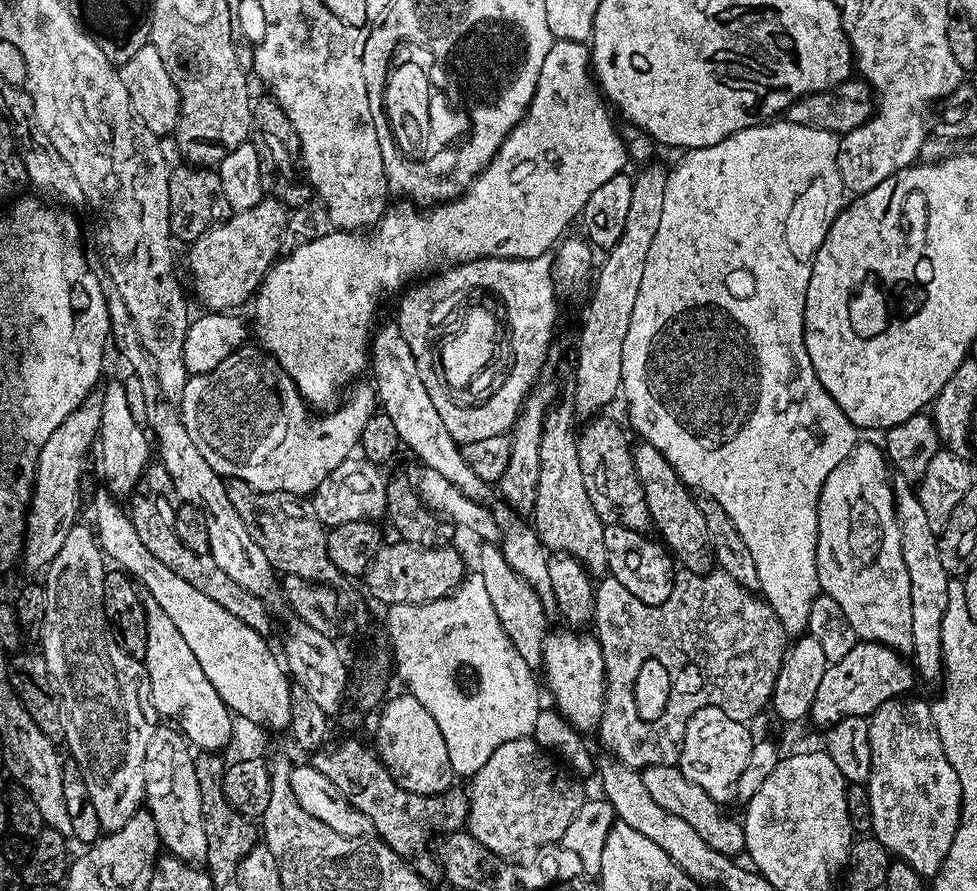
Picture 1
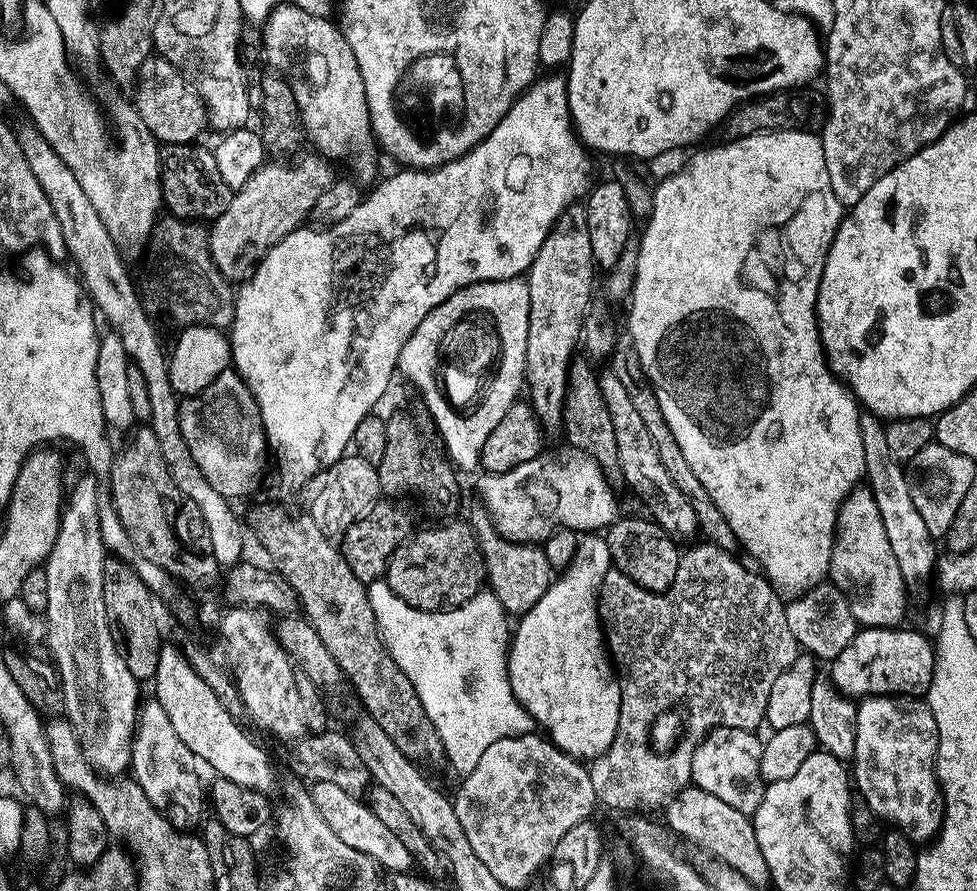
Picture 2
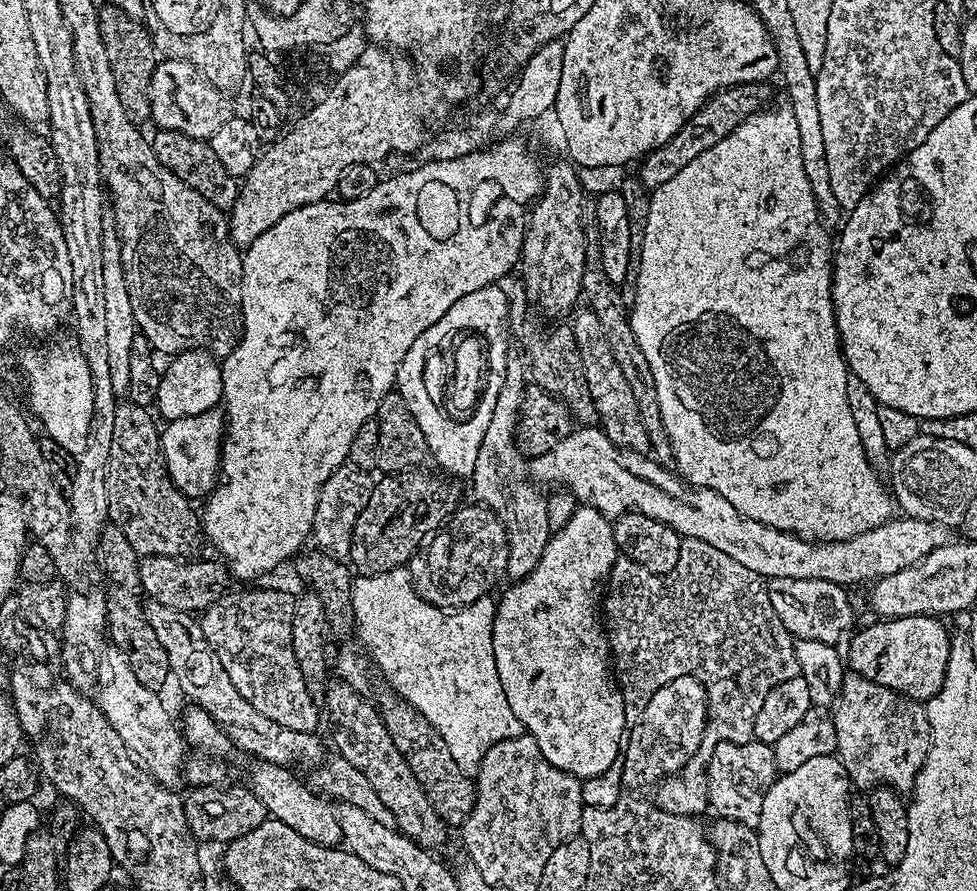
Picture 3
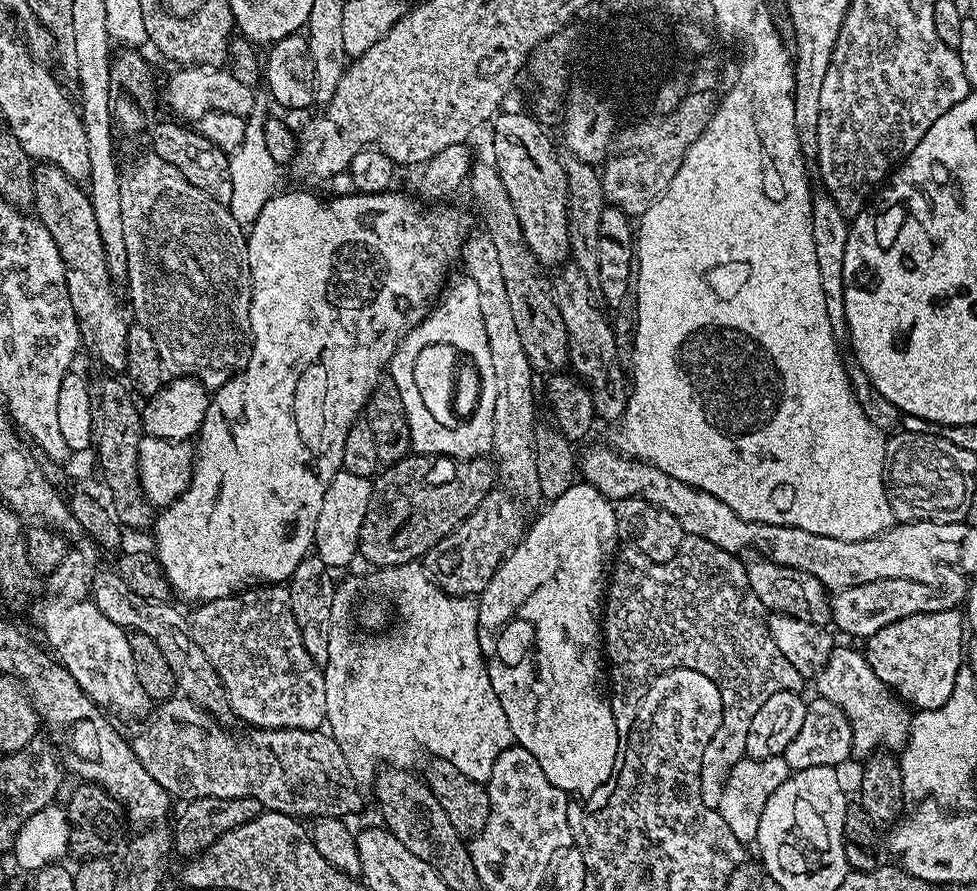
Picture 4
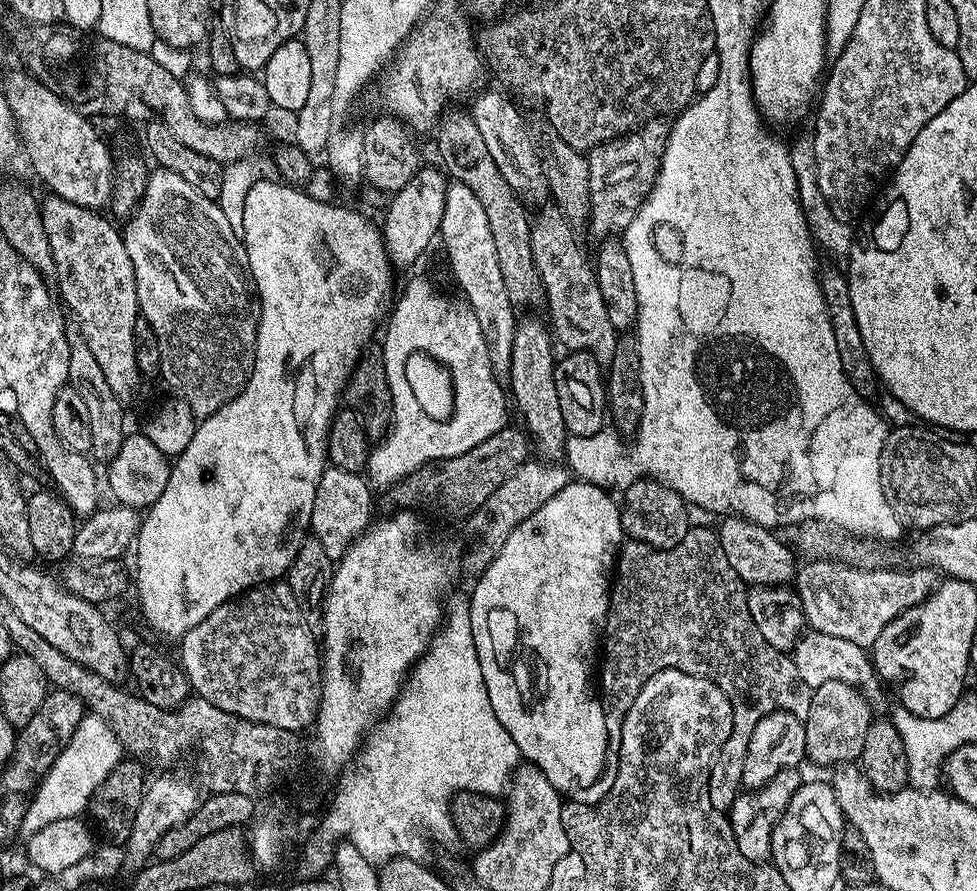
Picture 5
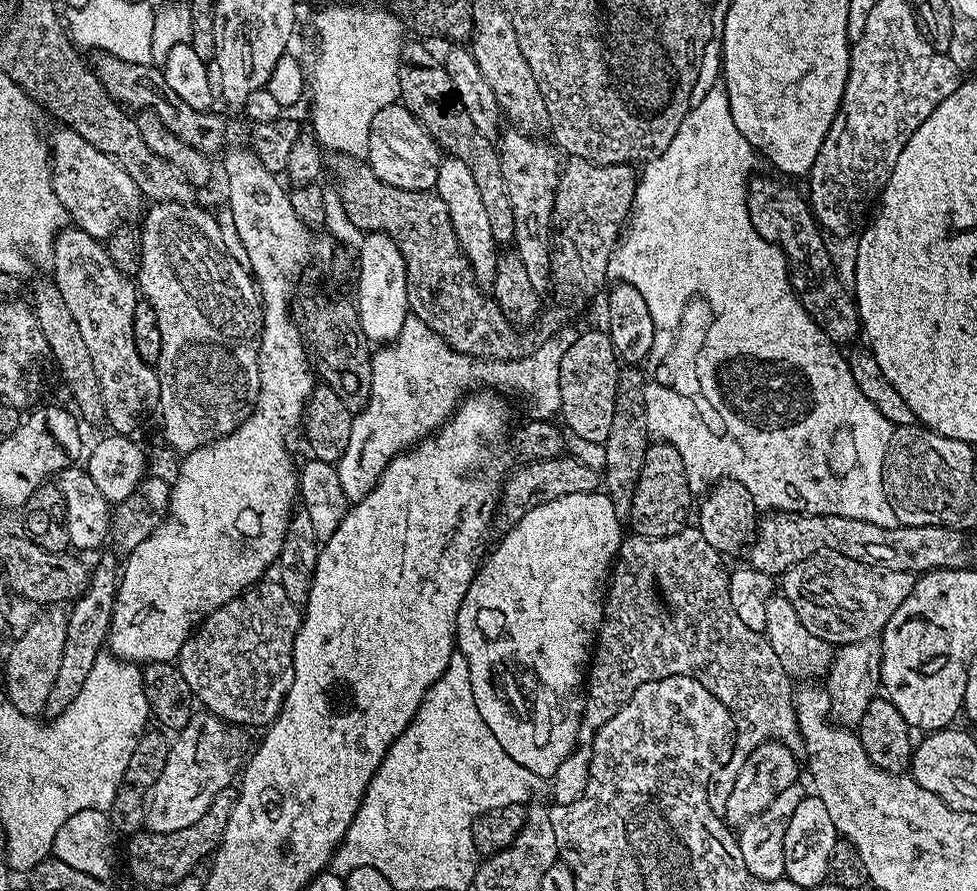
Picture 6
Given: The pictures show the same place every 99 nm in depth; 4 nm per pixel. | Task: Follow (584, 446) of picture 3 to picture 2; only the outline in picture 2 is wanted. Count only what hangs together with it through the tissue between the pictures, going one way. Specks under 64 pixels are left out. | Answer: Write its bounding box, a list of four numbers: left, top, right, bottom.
[484,446,621,546]

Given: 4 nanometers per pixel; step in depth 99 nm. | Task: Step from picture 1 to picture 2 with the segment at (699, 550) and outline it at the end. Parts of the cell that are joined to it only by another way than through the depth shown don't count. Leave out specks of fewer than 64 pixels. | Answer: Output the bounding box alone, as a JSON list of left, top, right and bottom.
[599,370,699,541]

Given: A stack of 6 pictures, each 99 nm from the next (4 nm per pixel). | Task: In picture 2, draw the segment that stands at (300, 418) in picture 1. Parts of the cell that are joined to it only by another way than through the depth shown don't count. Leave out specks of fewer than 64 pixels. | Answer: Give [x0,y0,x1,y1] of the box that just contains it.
[180,370,266,498]

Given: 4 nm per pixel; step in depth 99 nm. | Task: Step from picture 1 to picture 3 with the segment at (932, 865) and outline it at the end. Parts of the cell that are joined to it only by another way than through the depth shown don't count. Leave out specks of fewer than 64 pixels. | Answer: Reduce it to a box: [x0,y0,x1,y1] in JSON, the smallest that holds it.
[830,671,930,794]

